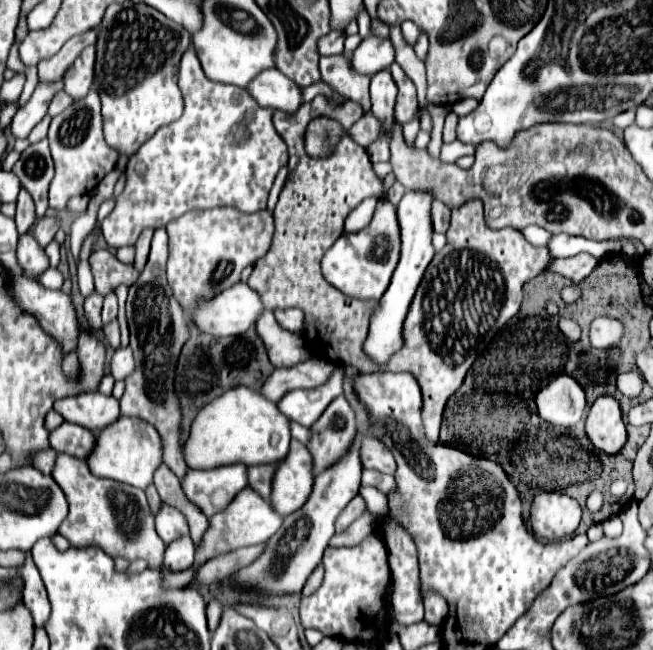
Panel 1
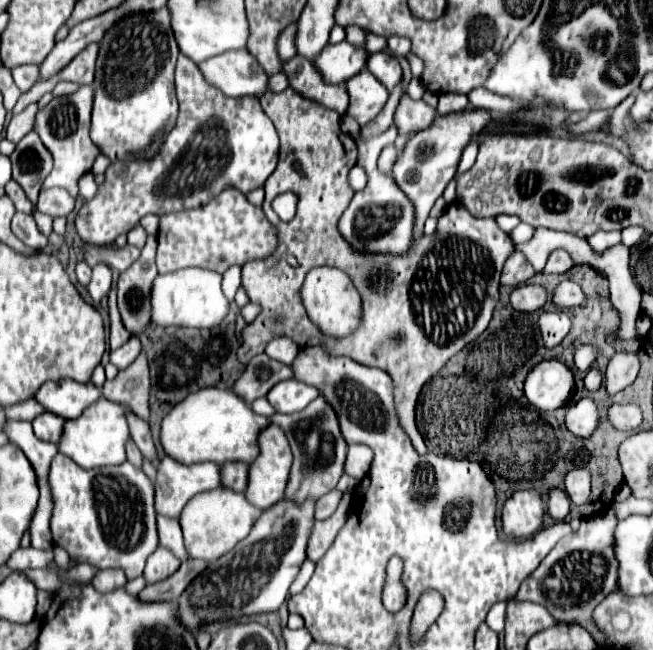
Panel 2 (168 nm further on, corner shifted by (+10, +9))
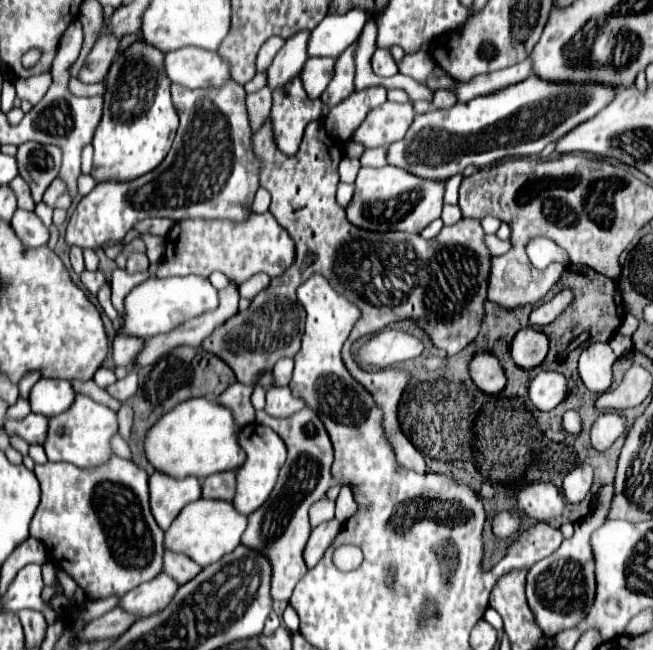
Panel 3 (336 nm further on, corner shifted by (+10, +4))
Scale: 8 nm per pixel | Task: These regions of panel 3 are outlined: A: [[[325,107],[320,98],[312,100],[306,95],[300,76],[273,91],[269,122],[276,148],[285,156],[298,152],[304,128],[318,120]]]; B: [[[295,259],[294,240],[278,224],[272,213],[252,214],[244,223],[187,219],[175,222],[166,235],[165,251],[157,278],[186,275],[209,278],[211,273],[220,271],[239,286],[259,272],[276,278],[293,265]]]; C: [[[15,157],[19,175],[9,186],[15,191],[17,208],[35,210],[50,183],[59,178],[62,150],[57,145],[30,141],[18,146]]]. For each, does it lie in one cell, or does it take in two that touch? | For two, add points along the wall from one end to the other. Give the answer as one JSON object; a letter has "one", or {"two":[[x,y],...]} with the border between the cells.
{"A":"one","B":"one","C":{"two":[[19,173],[27,183],[30,194],[36,203]]}}

